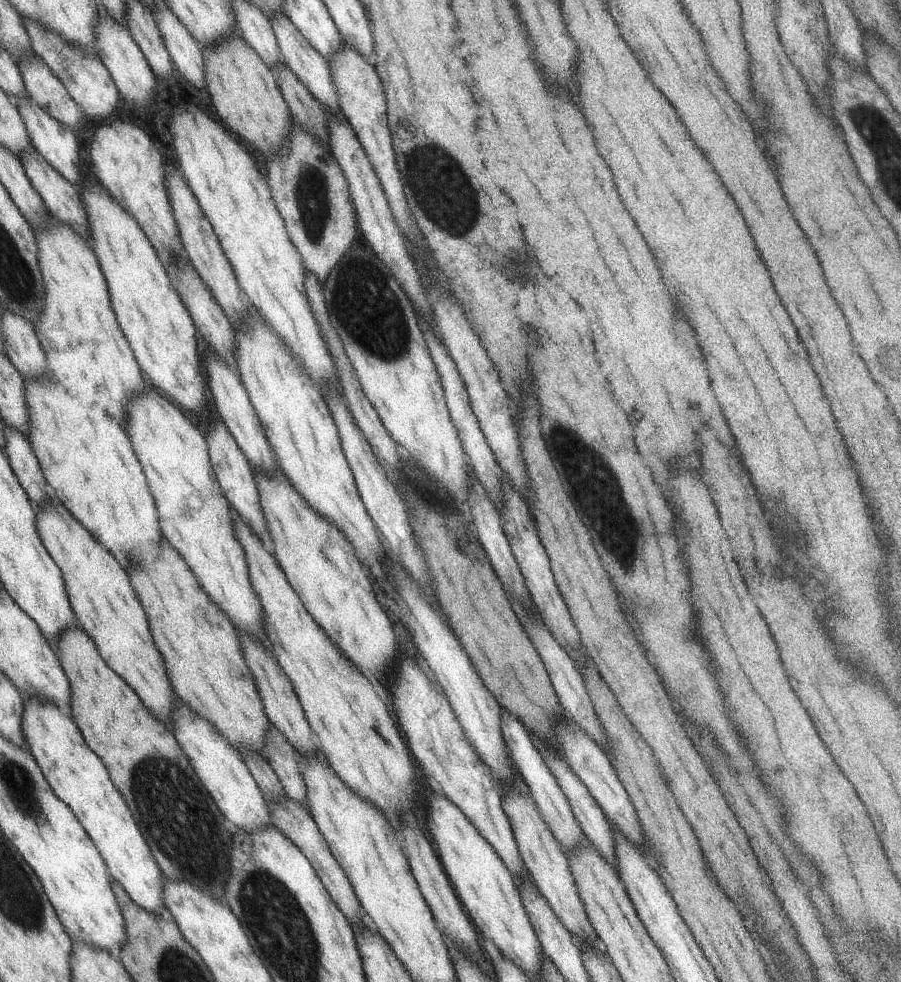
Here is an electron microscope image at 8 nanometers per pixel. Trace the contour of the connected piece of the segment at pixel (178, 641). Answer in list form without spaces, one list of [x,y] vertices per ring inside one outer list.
[[[166,540],[160,542],[158,558],[152,564],[130,568],[128,576],[144,606],[176,696],[193,713],[211,722],[240,754],[256,751],[263,756],[261,748],[270,722],[228,616],[200,590],[192,570]]]

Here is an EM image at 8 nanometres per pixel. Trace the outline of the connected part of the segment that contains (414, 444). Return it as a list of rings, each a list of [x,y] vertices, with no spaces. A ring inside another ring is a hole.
[[[350,248],[328,273],[323,293],[330,322],[344,345],[345,356],[349,358],[361,389],[378,413],[384,428],[396,444],[409,452],[409,460],[432,477],[438,487],[447,490],[458,510],[463,509],[468,505],[472,480],[468,458],[446,406],[441,378],[426,346],[415,308],[400,283],[376,253],[366,248]]]

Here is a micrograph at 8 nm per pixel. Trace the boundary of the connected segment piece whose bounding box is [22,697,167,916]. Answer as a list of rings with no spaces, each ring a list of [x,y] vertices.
[[[26,697],[24,700],[23,737],[54,794],[76,815],[104,859],[112,880],[119,882],[142,909],[167,916],[163,903],[162,871],[125,798],[113,785],[108,769],[92,750],[88,750],[70,715],[38,697]]]

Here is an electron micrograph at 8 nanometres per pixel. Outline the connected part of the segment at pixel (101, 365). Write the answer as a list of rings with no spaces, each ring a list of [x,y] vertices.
[[[50,216],[49,225],[43,229],[36,229],[35,237],[37,242],[37,257],[39,269],[44,280],[44,306],[40,318],[34,322],[36,334],[46,362],[50,366],[50,373],[56,376],[56,380],[68,392],[84,398],[84,402],[98,405],[112,416],[125,430],[127,417],[127,402],[140,391],[143,391],[144,380],[142,380],[141,368],[134,358],[132,349],[126,337],[120,332],[120,326],[116,322],[108,286],[102,276],[100,264],[96,260],[95,252],[81,234],[78,234],[70,225],[60,222]]]

